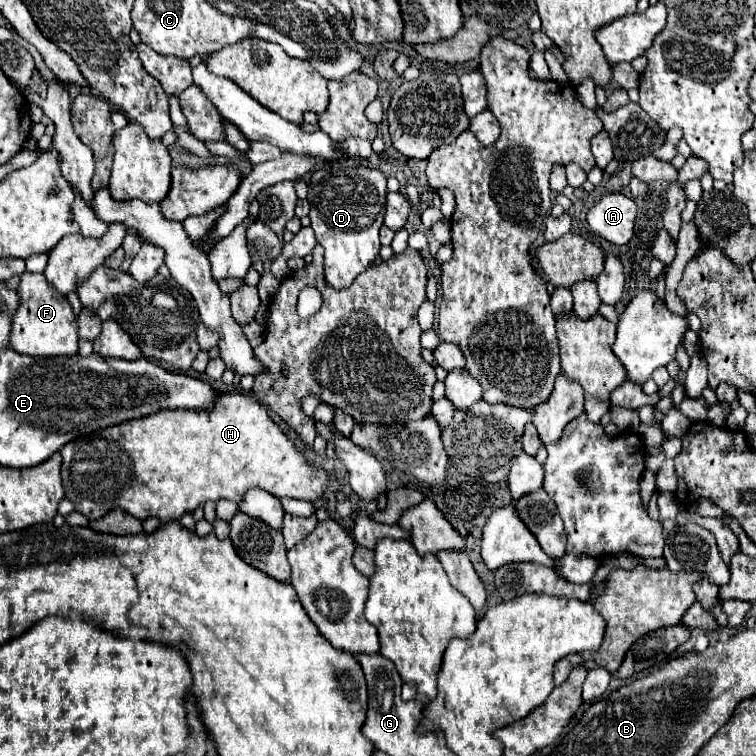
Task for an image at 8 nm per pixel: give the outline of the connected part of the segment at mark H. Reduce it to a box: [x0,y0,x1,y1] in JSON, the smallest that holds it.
[60,394,328,522]

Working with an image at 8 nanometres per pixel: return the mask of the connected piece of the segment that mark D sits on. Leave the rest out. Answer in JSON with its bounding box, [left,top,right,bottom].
[308,166,386,290]

